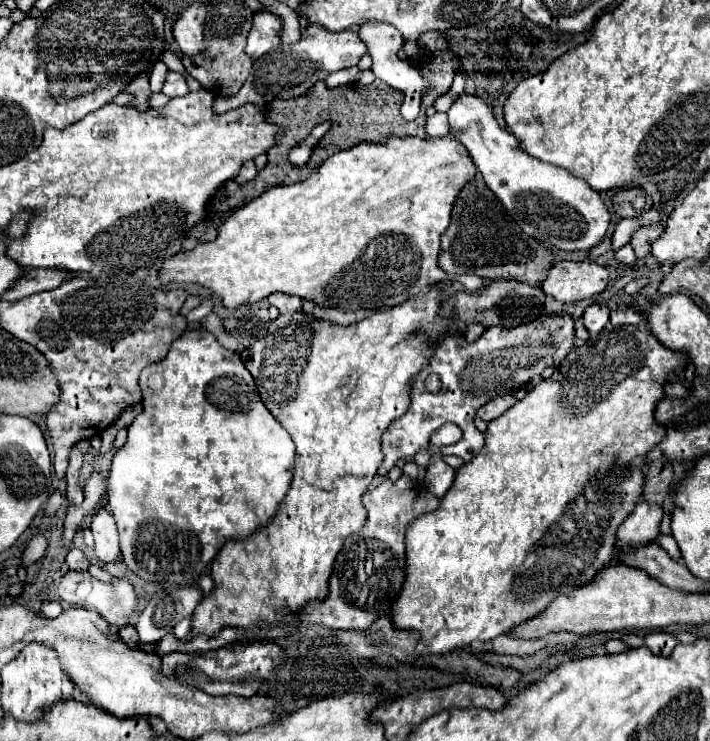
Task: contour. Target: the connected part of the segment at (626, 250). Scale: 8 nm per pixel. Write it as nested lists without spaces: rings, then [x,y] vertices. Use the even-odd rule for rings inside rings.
[[[624,245],[622,249],[618,249],[618,251],[616,251],[616,259],[618,259],[620,263],[624,263],[624,265],[632,265],[632,263],[636,261],[636,255],[634,255],[632,245]]]

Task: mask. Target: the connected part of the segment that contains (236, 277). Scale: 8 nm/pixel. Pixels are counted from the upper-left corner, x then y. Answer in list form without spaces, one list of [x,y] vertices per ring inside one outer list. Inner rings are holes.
[[[448,131],[442,137],[388,137],[386,143],[360,143],[348,151],[338,151],[336,155],[328,157],[320,169],[316,173],[312,173],[306,181],[300,183],[292,183],[292,185],[278,185],[272,187],[272,191],[266,191],[264,195],[252,199],[250,203],[242,205],[240,209],[236,209],[222,225],[218,231],[216,241],[210,243],[200,243],[196,249],[186,251],[184,255],[178,253],[172,259],[168,259],[162,265],[160,271],[160,279],[164,283],[168,281],[186,281],[186,283],[200,283],[204,287],[210,287],[212,293],[216,293],[218,297],[222,297],[222,303],[228,309],[236,309],[240,305],[248,305],[248,303],[256,303],[264,297],[268,297],[274,291],[282,291],[288,295],[298,295],[304,299],[314,301],[316,305],[322,307],[340,307],[340,309],[350,309],[350,311],[376,311],[376,309],[386,309],[398,303],[404,303],[406,299],[414,299],[416,295],[420,297],[426,287],[446,281],[450,279],[448,273],[444,273],[438,267],[438,253],[440,253],[440,235],[446,231],[448,223],[450,223],[450,213],[452,213],[452,203],[456,201],[456,195],[460,195],[460,187],[466,187],[470,181],[476,181],[476,167],[466,151],[466,147],[456,141],[456,131]]]

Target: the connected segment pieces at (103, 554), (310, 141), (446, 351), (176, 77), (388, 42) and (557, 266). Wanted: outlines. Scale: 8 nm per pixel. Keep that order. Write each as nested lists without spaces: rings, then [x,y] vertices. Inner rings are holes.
[[[98,509],[92,515],[90,531],[94,535],[94,551],[100,561],[118,561],[120,559],[120,547],[118,547],[118,533],[112,515],[106,509]]]
[[[320,123],[320,125],[316,125],[316,127],[312,129],[312,133],[310,133],[302,143],[298,143],[298,145],[294,145],[294,147],[290,149],[288,161],[290,161],[294,167],[302,167],[304,163],[308,163],[310,151],[312,151],[314,145],[320,141],[320,137],[328,131],[328,127],[330,127],[330,123]]]
[[[544,313],[532,323],[504,329],[488,327],[480,339],[468,341],[464,335],[456,339],[442,339],[426,371],[416,375],[412,385],[412,403],[406,415],[396,419],[384,433],[384,461],[378,469],[380,475],[386,475],[398,459],[414,457],[418,451],[432,453],[430,437],[446,421],[460,425],[464,437],[448,447],[440,447],[440,455],[456,455],[464,461],[474,459],[484,447],[484,435],[474,425],[474,415],[478,407],[488,403],[492,397],[508,395],[520,387],[526,387],[536,375],[548,367],[558,367],[566,355],[572,351],[576,339],[574,317],[568,313]],[[436,373],[440,377],[440,391],[430,393],[424,387],[428,375]]]
[[[168,73],[164,85],[162,85],[162,93],[168,95],[168,97],[182,97],[188,93],[188,87],[186,87],[186,81],[180,73]]]
[[[368,21],[368,23],[360,25],[358,35],[360,35],[360,39],[364,39],[364,43],[368,47],[368,53],[372,57],[374,75],[380,81],[384,81],[386,85],[390,85],[390,87],[394,87],[406,95],[406,99],[400,107],[400,113],[407,121],[413,121],[417,118],[417,109],[420,109],[423,92],[425,93],[430,89],[430,84],[420,76],[420,66],[417,62],[398,59],[395,51],[402,49],[406,43],[400,31],[396,31],[392,25],[386,25],[386,23]]]
[[[560,261],[552,265],[542,291],[556,301],[580,301],[598,295],[608,285],[608,269],[594,261]]]

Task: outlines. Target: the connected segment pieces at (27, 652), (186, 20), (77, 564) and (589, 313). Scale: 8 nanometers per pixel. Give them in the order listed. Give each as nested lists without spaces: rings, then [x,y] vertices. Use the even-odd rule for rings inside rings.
[[[28,643],[12,663],[2,669],[2,707],[18,721],[36,721],[42,711],[62,697],[62,669],[56,651],[44,643]]]
[[[196,1],[174,23],[174,39],[184,55],[198,55],[204,51],[204,19],[206,7]]]
[[[72,547],[72,549],[68,551],[66,563],[68,563],[68,567],[74,569],[74,571],[88,571],[88,565],[90,565],[88,559],[84,557],[84,553],[82,553],[80,549],[76,549],[76,547]]]
[[[594,303],[594,305],[586,307],[586,311],[582,315],[582,323],[592,335],[600,333],[608,321],[610,321],[610,309],[604,303]]]

